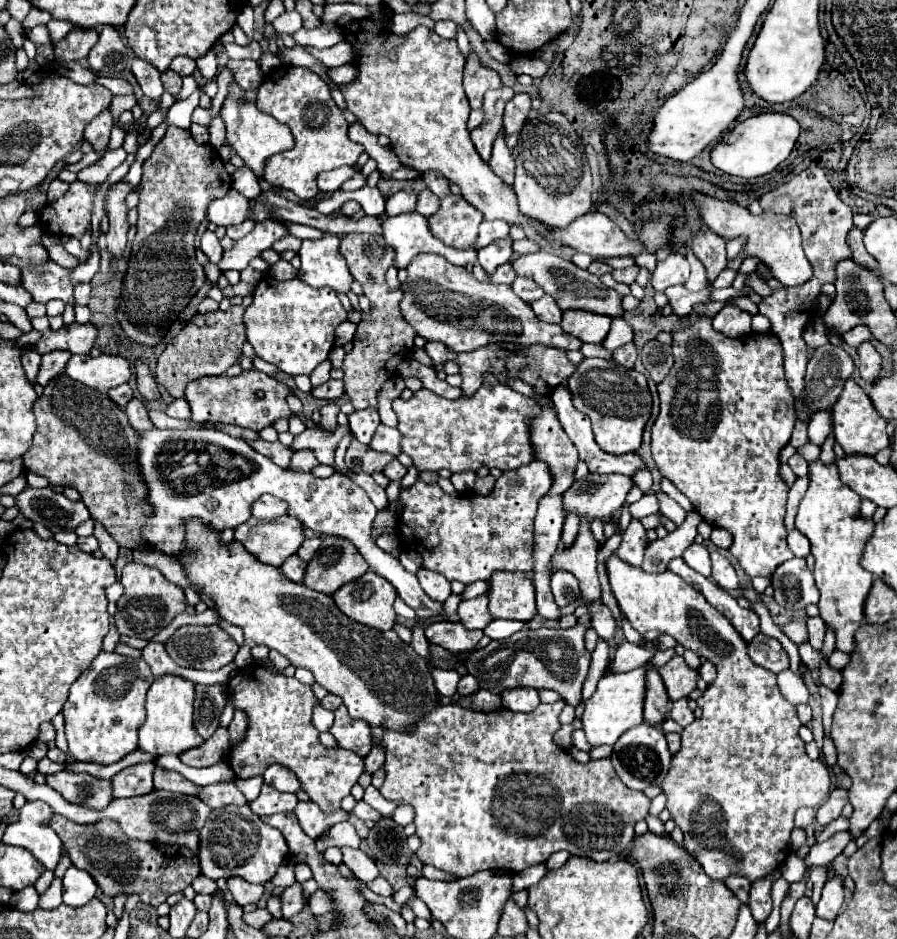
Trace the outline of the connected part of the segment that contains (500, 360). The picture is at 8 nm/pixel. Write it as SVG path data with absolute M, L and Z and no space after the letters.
M427 342L425 344L425 352L433 360L433 364L443 364L447 360L455 360L461 366L461 376L463 376L461 390L463 390L465 396L471 396L471 394L475 394L475 390L479 390L481 378L483 378L485 372L495 374L499 380L501 378L519 378L519 380L523 380L527 384L533 384L539 392L551 394L555 390L555 386L567 384L567 378L575 370L575 366L567 360L563 350L543 348L541 344L539 346L531 346L529 352L521 352L521 348L515 346L515 344L491 344L487 348L479 348L475 352L463 354L463 356L451 356L451 352L447 352L447 348L443 348L443 344Z

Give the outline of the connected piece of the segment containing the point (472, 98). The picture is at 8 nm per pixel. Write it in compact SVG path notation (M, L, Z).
M471 50L469 58L465 62L465 78L463 78L465 94L469 98L471 108L481 108L483 106L483 94L487 90L495 90L501 86L501 78L495 70L485 68L479 60L479 56Z

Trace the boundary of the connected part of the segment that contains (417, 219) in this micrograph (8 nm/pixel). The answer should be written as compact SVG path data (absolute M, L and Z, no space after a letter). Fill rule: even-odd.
M417 212L389 216L383 222L383 238L395 250L397 268L407 268L409 262L421 252L439 254L459 266L477 262L475 250L447 248L447 246L443 246L441 240L435 240L435 236L431 236L431 232L427 232L427 220Z

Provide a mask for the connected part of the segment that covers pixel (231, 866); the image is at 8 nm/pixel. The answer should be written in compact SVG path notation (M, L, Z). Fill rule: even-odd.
M223 806L211 812L207 824L201 828L201 848L199 862L201 872L211 878L241 876L251 884L265 884L271 880L279 864L289 856L283 834L277 828L263 824L251 808L245 806Z

